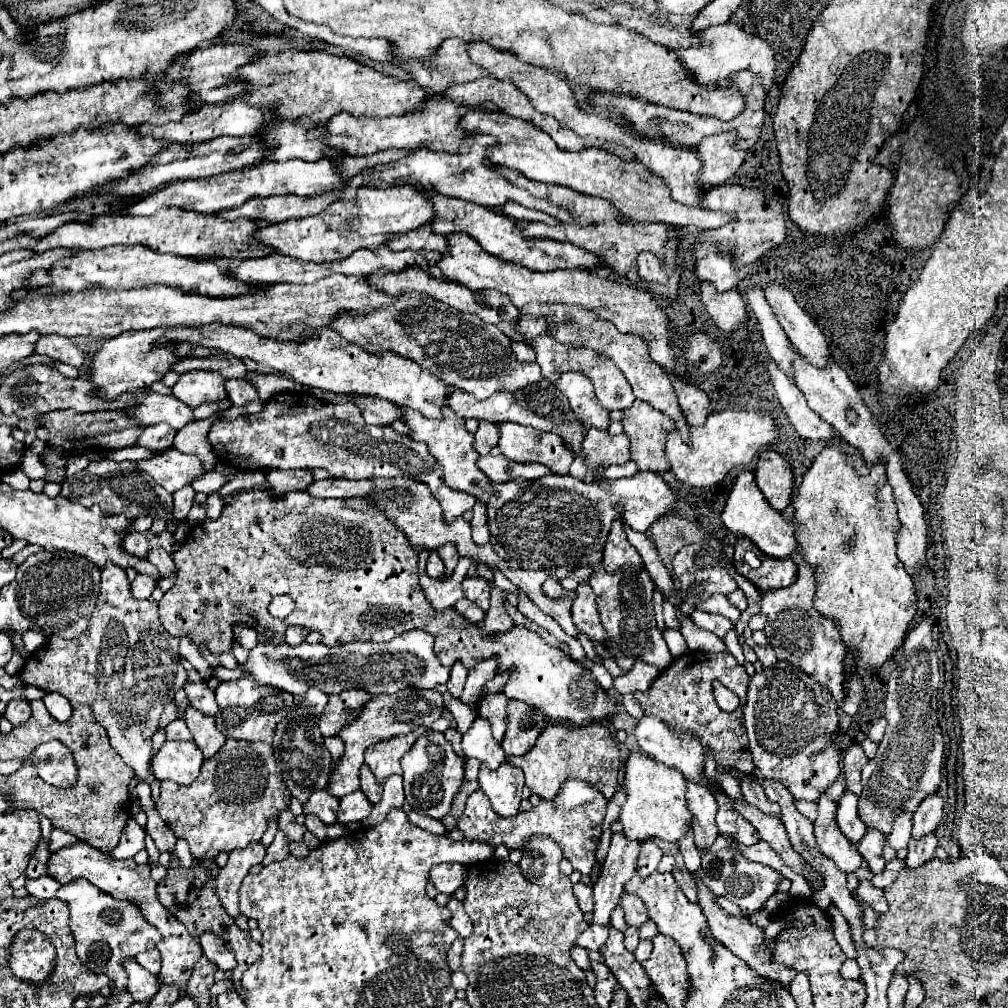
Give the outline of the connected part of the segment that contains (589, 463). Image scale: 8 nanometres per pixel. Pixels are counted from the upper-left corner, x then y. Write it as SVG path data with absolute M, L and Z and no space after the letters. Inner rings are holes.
M591 428L583 442L581 456L575 456L569 474L583 482L591 482L593 470L601 460L605 460L605 464L625 464L629 458L629 440L625 434L611 436L603 430Z

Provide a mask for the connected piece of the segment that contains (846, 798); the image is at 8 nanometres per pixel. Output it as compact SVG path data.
M845 792L839 800L839 808L837 808L837 822L839 822L839 828L841 832L853 842L857 844L865 832L867 832L867 826L865 822L861 822L859 814L857 814L857 796L851 794L851 792Z

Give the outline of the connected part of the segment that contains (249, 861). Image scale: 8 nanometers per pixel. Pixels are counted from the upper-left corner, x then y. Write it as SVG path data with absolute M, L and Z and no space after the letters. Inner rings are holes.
M251 844L245 850L235 850L229 854L227 866L221 868L217 876L215 894L219 896L223 908L233 920L241 914L239 912L239 884L249 872L249 868L263 860L263 854L265 854L263 844Z

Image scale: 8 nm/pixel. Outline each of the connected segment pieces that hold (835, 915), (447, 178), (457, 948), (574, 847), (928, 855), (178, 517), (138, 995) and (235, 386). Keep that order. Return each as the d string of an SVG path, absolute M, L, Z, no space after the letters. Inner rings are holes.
M831 904L826 912L832 920L834 936L837 943L848 958L856 959L856 949L852 942L846 919L834 904Z
M475 134L473 138L463 142L463 148L459 154L449 154L449 152L435 152L429 148L421 148L411 152L409 156L385 164L385 166L375 166L367 172L361 172L359 176L355 176L351 180L351 184L339 194L339 200L345 200L349 196L355 196L357 188L361 188L363 184L371 184L371 186L381 186L381 188L389 188L389 186L397 186L397 184L415 184L415 186L423 186L423 188L433 188L435 192L443 194L443 196L451 196L451 198L461 198L467 202L475 202L481 204L485 208L499 208L501 204L505 204L507 200L515 200L525 208L533 208L533 210L543 210L547 214L551 214L553 218L567 222L571 220L571 214L557 206L551 204L549 200L543 198L535 198L531 196L527 190L517 188L515 184L511 184L507 178L499 176L499 172L495 172L491 168L491 162L487 162L487 148L493 148L497 144L495 138L487 136L487 134Z
M459 937L453 942L447 953L447 964L452 972L459 970L464 940Z
M567 780L563 788L559 788L559 796L555 800L541 800L527 812L519 812L513 818L501 818L493 812L487 796L477 790L467 798L465 812L457 822L457 828L463 832L467 840L483 842L483 844L503 844L507 848L523 848L523 844L537 834L551 836L563 850L563 858L567 858L575 870L581 874L591 874L595 864L595 848L601 838L601 824L605 818L607 798L591 784L583 784L581 780Z
M935 834L923 836L923 840L911 838L909 844L907 844L907 850L909 850L909 854L907 854L907 858L905 858L907 866L909 866L909 868L917 868L919 864L925 864L927 860L935 858L935 848L937 848L937 838L935 838Z
M185 486L181 488L179 492L173 492L173 510L171 510L171 518L175 522L183 522L189 514L189 508L191 508L191 502L195 498L195 492L191 486Z
M135 958L123 960L123 968L127 972L127 990L133 994L133 998L137 1002L151 1000L155 996L155 992L159 990L157 976L153 976L145 968L141 968Z
M231 378L225 380L227 386L227 398L235 404L235 406L245 406L251 398L257 398L257 390L253 384L249 384L243 378Z

